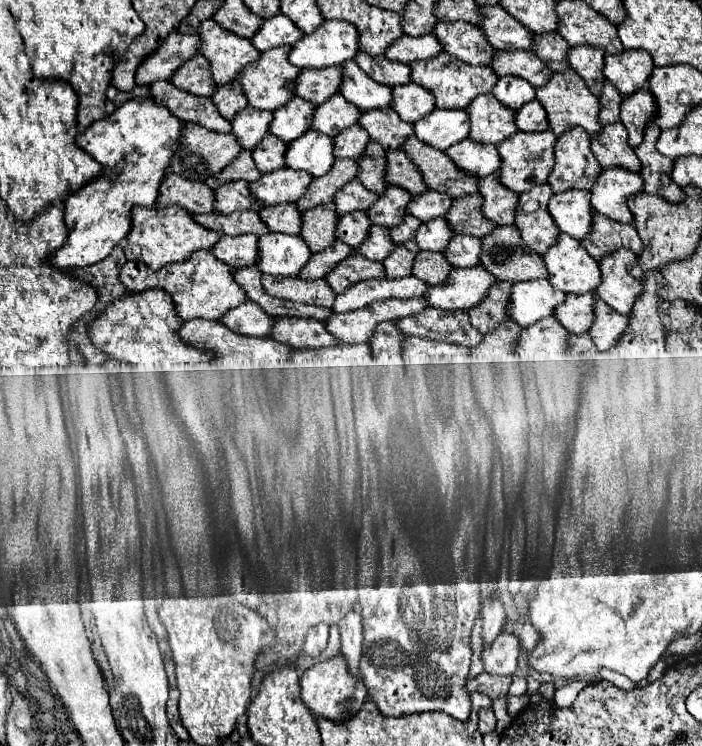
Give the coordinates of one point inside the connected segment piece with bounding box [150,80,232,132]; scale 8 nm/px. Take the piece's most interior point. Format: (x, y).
(196, 109)

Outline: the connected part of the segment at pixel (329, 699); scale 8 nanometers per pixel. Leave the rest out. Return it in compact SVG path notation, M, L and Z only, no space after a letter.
M334 656L330 660L318 662L312 668L308 668L300 678L300 688L302 688L302 702L316 718L322 716L338 724L358 714L366 698L366 686L362 682L354 684L354 680L350 680L350 674L346 672L346 664L342 664L342 656Z

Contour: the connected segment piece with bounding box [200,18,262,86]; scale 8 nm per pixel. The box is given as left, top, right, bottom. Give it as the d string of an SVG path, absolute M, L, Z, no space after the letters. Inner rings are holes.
M206 20L200 28L200 54L210 60L212 76L218 86L230 84L248 64L260 58L260 50L248 38L234 36L232 32L220 28L216 20Z

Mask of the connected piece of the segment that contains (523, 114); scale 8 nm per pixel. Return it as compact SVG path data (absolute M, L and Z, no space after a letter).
M530 100L516 112L516 124L522 132L542 132L548 130L548 116L540 100Z

